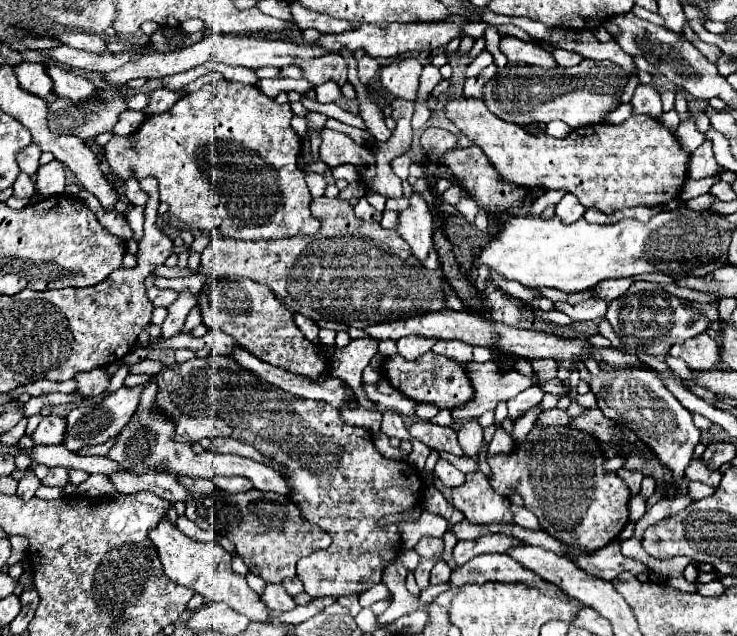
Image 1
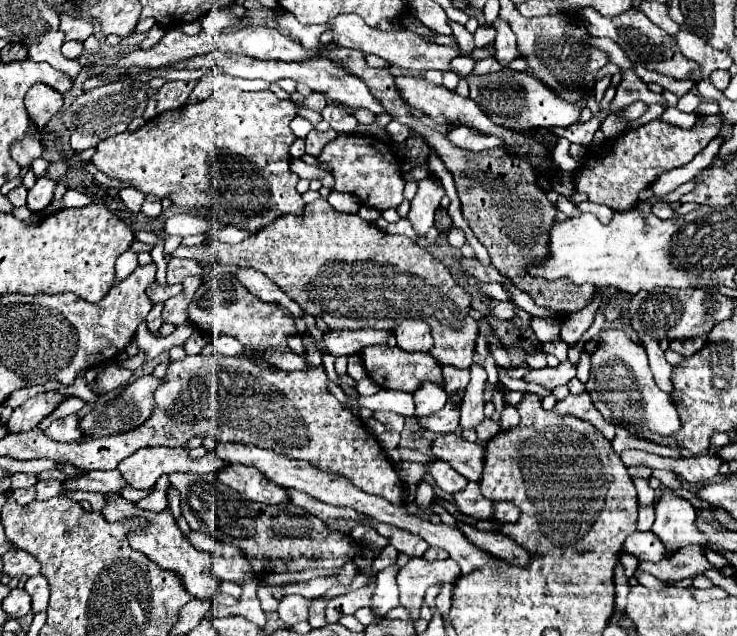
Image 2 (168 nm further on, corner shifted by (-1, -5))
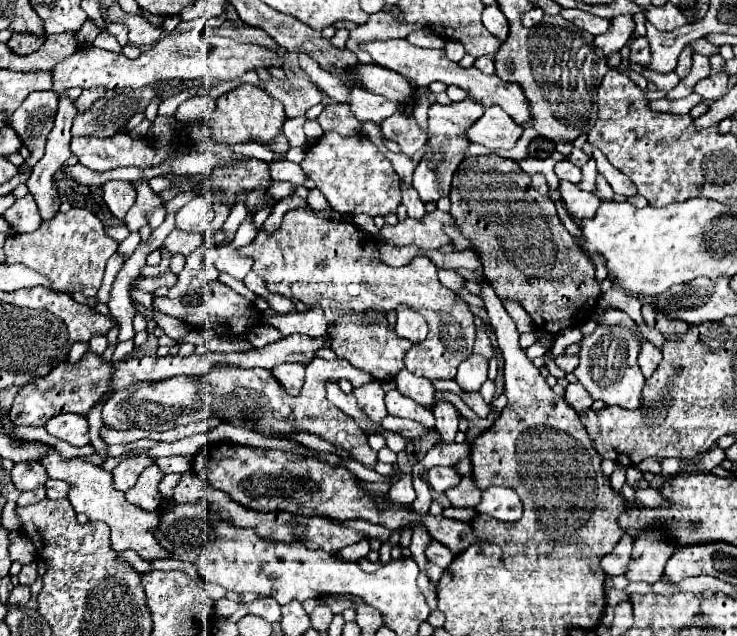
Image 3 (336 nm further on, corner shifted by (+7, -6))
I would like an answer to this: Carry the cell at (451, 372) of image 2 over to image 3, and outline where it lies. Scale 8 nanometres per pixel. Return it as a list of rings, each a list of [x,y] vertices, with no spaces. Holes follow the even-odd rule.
[[[437,402],[433,412],[435,412],[435,418],[437,418],[435,430],[439,432],[441,440],[447,442],[447,444],[455,442],[455,434],[457,434],[457,426],[459,426],[455,406],[449,404],[449,402]]]

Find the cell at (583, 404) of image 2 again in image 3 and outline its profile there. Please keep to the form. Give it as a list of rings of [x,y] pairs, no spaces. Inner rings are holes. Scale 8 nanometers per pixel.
[[[579,382],[569,384],[569,386],[565,388],[565,400],[567,400],[567,404],[571,404],[571,408],[573,408],[575,412],[585,412],[585,410],[591,408],[591,404],[593,404],[591,394],[589,394]]]

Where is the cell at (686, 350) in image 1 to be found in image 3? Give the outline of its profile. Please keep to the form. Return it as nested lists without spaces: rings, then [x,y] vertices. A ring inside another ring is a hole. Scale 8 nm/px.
[[[657,314],[657,320],[655,320],[655,326],[657,330],[663,334],[663,336],[671,336],[671,334],[683,334],[689,324],[679,320],[679,318],[671,318],[671,316],[665,316],[665,314]]]

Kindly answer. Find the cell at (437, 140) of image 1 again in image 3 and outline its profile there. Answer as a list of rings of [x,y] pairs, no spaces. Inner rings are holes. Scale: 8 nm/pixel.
[[[491,106],[485,110],[485,114],[473,124],[473,128],[467,132],[469,140],[475,144],[483,144],[487,148],[513,148],[515,142],[521,138],[523,126],[513,122],[507,112],[503,112],[499,106]]]

